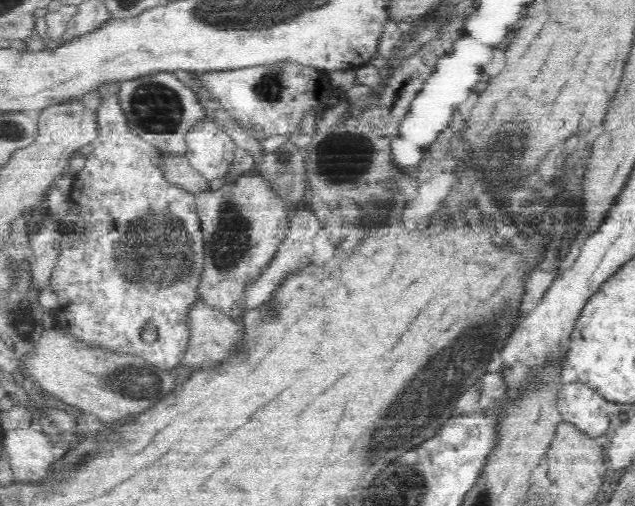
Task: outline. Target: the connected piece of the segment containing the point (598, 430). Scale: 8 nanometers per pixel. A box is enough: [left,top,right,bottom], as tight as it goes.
[556,382,609,437]

